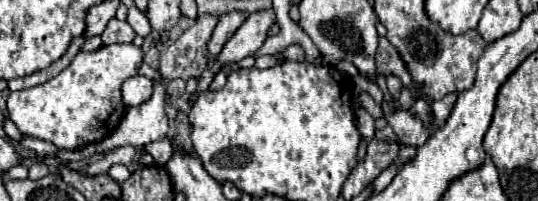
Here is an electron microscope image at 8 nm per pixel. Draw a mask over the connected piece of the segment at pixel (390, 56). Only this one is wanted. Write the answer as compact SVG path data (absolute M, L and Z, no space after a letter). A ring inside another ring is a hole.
M380 38L378 52L376 52L376 66L378 66L378 74L382 74L382 76L386 76L386 74L404 76L404 62L400 60L398 52L386 38Z

